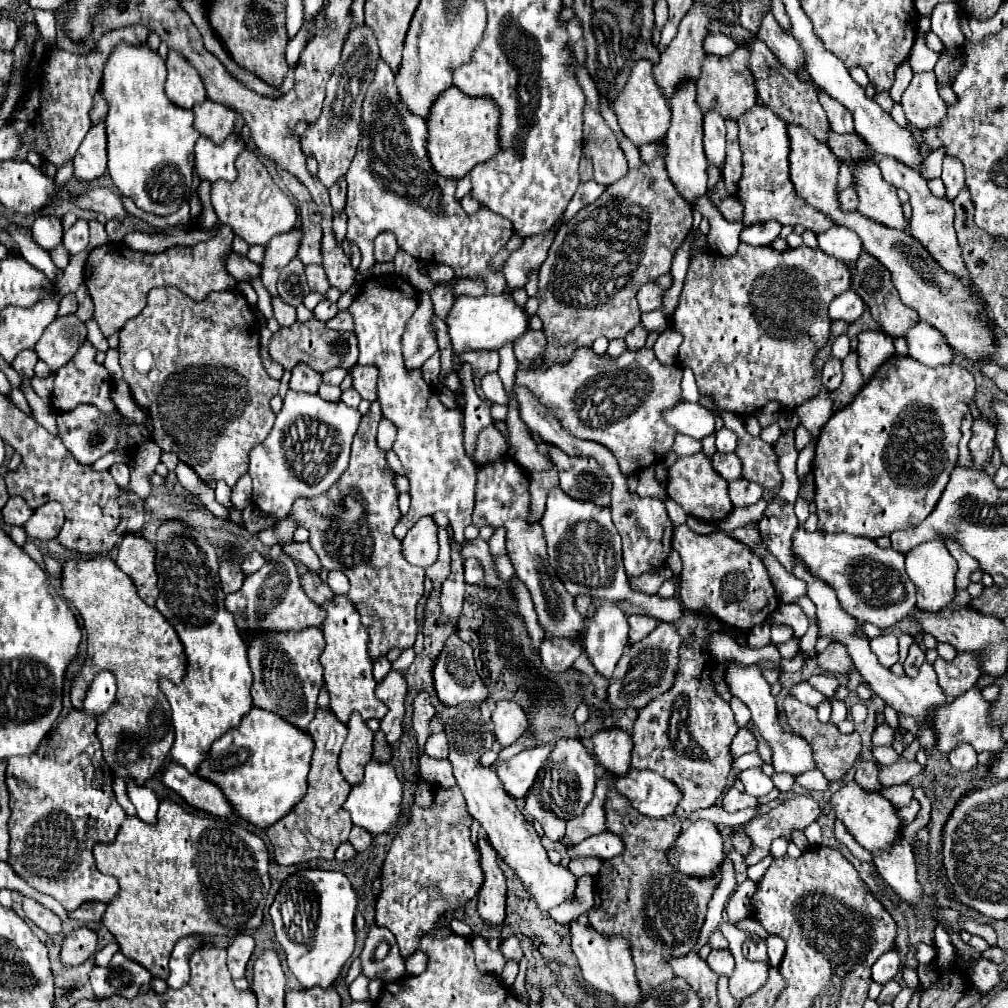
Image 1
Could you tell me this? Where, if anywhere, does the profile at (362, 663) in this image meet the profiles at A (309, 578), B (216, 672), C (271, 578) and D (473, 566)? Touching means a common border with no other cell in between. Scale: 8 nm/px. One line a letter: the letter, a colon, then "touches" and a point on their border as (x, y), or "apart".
A: touches (328, 600)
B: apart
C: touches (325, 615)
D: apart

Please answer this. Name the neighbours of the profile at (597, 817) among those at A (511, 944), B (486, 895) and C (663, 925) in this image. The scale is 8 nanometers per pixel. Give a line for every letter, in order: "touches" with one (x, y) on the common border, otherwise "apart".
A: apart
B: apart
C: touches (605, 805)

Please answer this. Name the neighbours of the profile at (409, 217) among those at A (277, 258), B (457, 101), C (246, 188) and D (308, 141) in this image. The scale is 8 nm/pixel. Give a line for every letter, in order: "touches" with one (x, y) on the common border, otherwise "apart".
A: apart
B: touches (430, 160)
C: apart
D: touches (360, 117)

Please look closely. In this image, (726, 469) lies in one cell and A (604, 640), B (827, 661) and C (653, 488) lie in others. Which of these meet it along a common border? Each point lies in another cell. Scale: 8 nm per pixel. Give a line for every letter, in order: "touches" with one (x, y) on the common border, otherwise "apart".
A: apart
B: apart
C: apart

